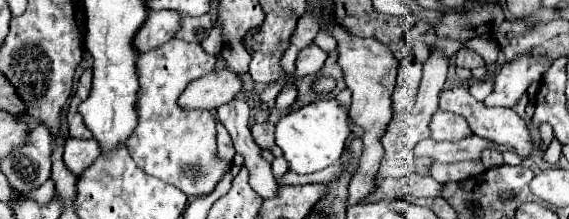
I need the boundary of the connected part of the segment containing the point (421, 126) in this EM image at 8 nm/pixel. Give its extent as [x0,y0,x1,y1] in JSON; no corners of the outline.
[377,51,447,177]

